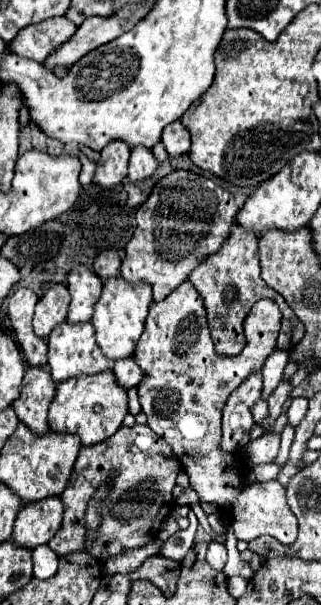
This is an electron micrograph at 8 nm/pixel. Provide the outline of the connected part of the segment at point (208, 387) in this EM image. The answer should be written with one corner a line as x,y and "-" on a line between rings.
182,282
174,292
170,292
162,302
154,302
150,306
150,314
146,318
146,328
138,340
134,358
138,366
144,372
142,382
138,384
138,396
142,410
148,416
148,426
162,436
178,454
178,458
184,464
184,470
188,472
190,486
198,492
200,502
214,502
220,510
230,508
230,518
232,518
232,528
234,534
240,541
250,542
258,536
270,534
278,542
292,544
296,534
298,534
298,522
294,514
290,514
290,506
286,506
286,488
278,480
270,482
248,482
246,472
246,456
242,454
226,454
220,446
222,442
222,408
226,404
226,398
230,392
234,392
254,370
262,368
266,358
274,352
276,348
276,338
280,332
280,320
282,314
276,306
276,302
270,300
260,300
252,306
250,314
244,320
244,334
246,334
246,346
238,356
222,358
214,350
214,342
210,338
210,328
206,322
206,308
202,306
202,296
198,290
194,290
192,282

